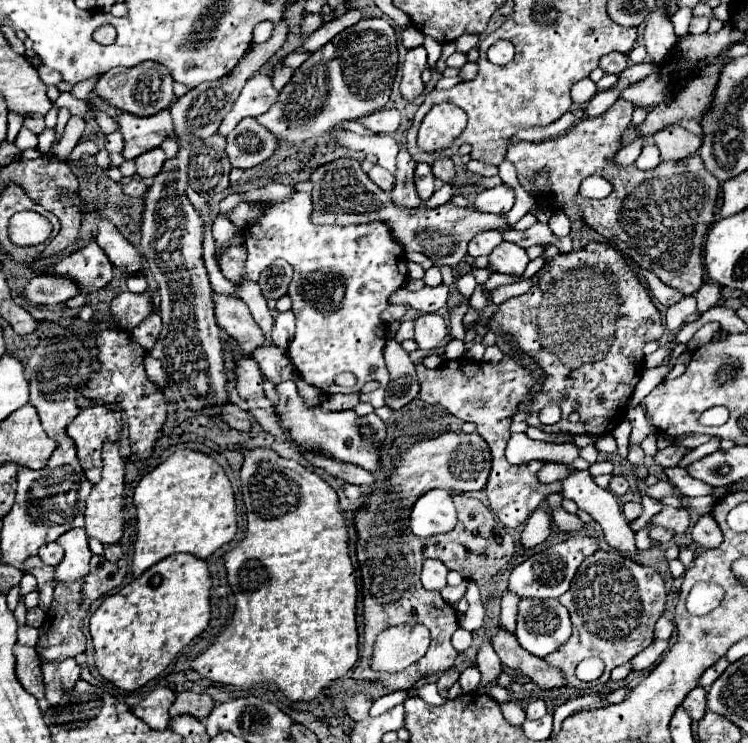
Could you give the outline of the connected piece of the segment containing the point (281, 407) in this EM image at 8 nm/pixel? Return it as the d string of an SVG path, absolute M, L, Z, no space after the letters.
M281 382L277 386L279 402L277 402L277 412L281 418L281 424L289 430L291 438L301 446L309 450L319 450L325 452L341 462L351 462L357 464L369 472L375 472L379 468L379 446L381 440L385 440L385 424L383 420L371 412L369 416L357 416L353 410L345 412L325 412L323 408L307 408L303 398L297 394L295 382Z

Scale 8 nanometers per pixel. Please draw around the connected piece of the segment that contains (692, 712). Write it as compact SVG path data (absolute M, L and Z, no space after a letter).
M697 686L695 690L691 690L691 692L687 694L687 698L683 700L681 706L689 712L689 716L691 716L695 722L699 722L699 720L705 716L705 712L707 712L705 690L703 690L701 686Z

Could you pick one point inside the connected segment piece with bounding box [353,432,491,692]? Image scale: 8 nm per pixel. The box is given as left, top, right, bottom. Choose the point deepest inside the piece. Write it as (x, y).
(390, 563)

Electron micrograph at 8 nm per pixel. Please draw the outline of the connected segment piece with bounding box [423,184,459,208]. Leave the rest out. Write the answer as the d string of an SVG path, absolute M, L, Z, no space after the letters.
M443 184L439 190L435 190L433 192L433 196L431 198L427 198L423 204L427 206L427 208L437 208L437 206L443 206L443 204L447 204L449 200L451 200L451 196L455 196L459 190L455 188L455 186L451 186L451 184Z

